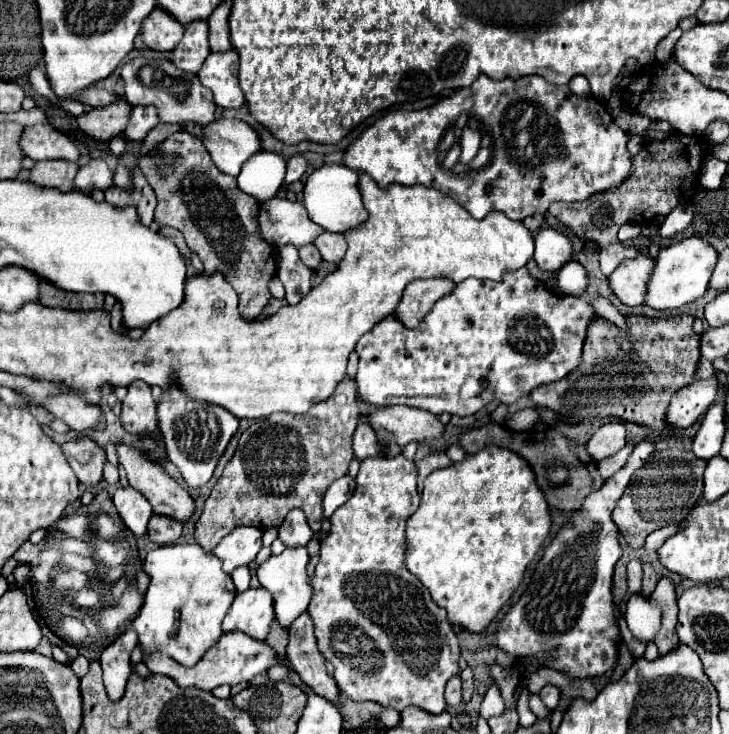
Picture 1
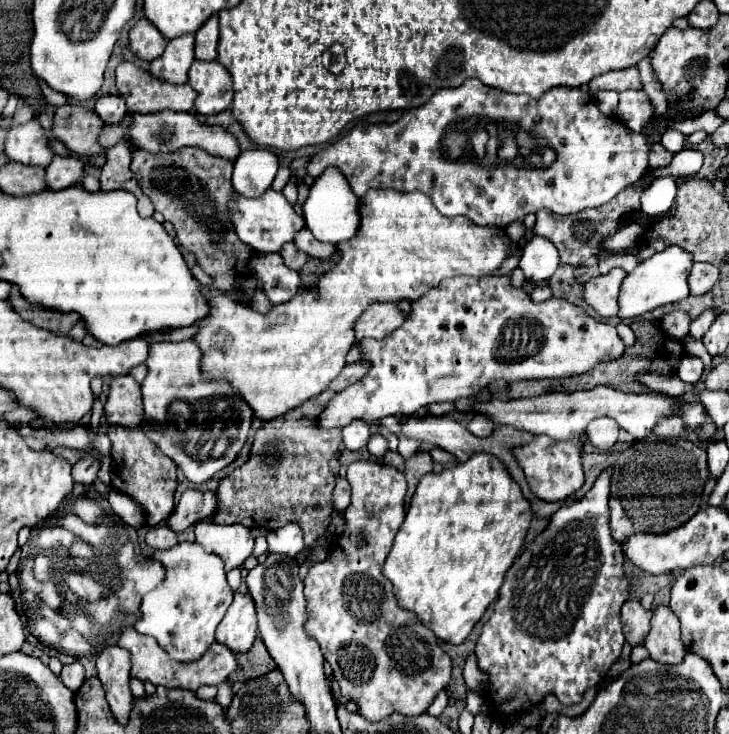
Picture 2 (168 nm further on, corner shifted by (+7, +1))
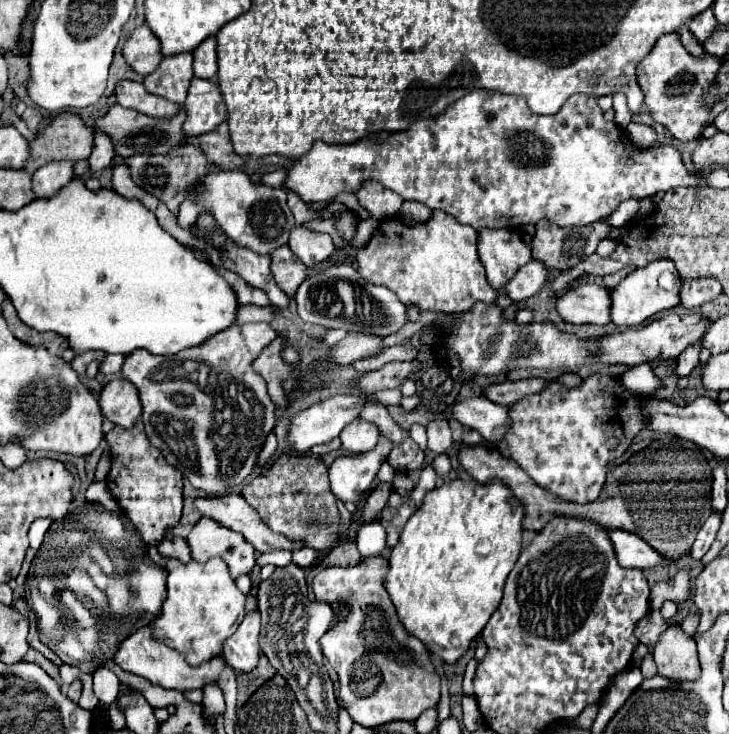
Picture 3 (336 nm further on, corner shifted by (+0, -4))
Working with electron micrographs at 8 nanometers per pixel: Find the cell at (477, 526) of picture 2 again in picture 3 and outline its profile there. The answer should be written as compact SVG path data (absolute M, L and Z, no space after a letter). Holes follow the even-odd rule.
M455 479L429 491L423 505L411 515L401 531L399 543L389 553L389 571L385 589L397 609L397 617L411 637L417 637L443 663L457 659L471 647L471 641L483 631L503 597L503 585L521 553L523 507L499 481L479 485L475 481Z

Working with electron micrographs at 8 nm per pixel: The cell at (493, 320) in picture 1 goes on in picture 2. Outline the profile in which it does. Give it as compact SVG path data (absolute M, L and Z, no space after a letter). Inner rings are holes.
M456 276L456 278L448 278L444 282L440 282L440 286L432 288L428 294L424 294L422 298L414 300L412 302L412 314L408 316L408 322L404 322L404 326L400 326L396 332L388 334L386 338L382 340L372 340L372 338L364 338L364 342L358 342L360 346L360 354L362 354L362 360L370 364L366 376L348 386L346 390L342 390L340 394L336 394L330 404L326 406L326 410L320 414L320 424L324 428L334 428L334 426L340 426L344 428L346 424L350 424L354 418L360 418L360 420L366 420L366 422L376 422L384 416L410 416L410 414L418 414L422 408L428 408L430 404L436 404L436 402L456 402L460 398L474 398L482 388L486 388L490 382L496 382L496 380L504 380L506 384L512 384L512 382L520 382L520 380L540 380L540 378L568 378L568 376L578 376L578 374L584 374L588 372L590 368L594 368L598 362L604 362L604 360L614 360L618 358L622 352L624 352L624 342L618 338L616 334L616 328L610 326L610 324L604 324L592 316L588 316L584 312L584 308L580 306L574 306L570 304L568 300L562 300L562 298L550 298L546 302L534 302L522 288L514 288L512 282L510 282L510 276L482 276L482 278L474 278L474 276Z

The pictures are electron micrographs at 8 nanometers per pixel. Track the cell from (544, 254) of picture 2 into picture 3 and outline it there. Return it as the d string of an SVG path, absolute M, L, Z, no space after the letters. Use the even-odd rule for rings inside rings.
M529 261L527 265L523 265L513 277L511 281L503 287L503 295L507 295L511 301L525 301L533 295L537 295L545 283L547 283L547 269L543 267L543 263L539 261Z

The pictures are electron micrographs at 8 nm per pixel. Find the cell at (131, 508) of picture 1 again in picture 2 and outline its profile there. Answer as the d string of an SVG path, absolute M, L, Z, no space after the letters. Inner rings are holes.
M110 490L108 502L110 502L114 514L118 514L128 526L132 526L132 528L144 526L144 510L140 510L140 506L136 506L136 502L132 502L128 498L128 494L116 494L116 490Z

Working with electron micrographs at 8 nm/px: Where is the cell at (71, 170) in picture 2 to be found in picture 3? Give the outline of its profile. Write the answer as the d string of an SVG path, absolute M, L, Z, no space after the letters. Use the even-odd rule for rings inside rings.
M71 161L45 163L31 175L33 191L37 197L53 197L71 179L73 179L73 163Z

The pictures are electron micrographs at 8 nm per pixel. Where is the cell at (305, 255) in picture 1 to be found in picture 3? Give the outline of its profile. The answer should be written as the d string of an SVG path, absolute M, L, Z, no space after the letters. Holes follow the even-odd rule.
M283 245L271 253L271 273L275 277L275 283L279 283L279 287L289 297L295 297L297 287L307 277L307 267L287 245Z

